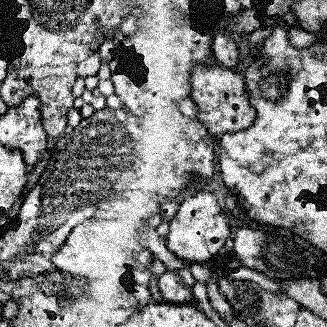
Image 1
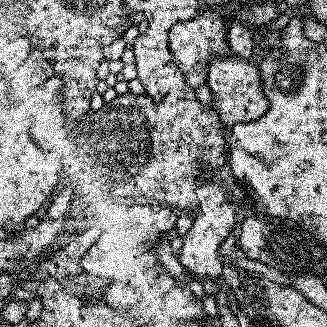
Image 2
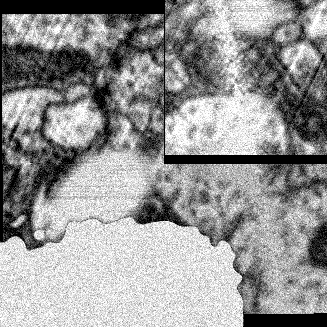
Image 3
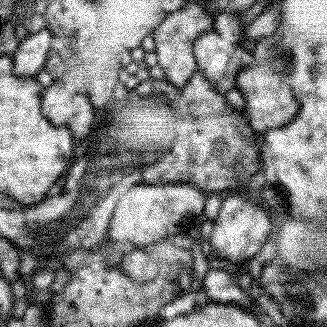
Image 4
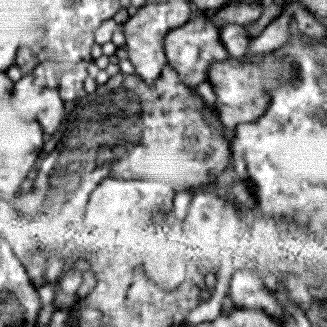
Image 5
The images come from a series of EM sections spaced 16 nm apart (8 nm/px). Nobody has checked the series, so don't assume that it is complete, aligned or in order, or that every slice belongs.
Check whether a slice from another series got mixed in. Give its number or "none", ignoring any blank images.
3

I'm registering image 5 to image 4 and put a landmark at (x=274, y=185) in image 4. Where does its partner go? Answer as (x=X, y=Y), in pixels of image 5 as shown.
(x=244, y=178)

